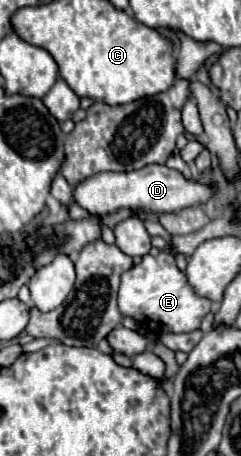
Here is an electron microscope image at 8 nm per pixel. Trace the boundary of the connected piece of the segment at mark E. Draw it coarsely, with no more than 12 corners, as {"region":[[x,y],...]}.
{"region":[[174,257],[122,273],[118,309],[154,333],[188,333],[210,313]]}

